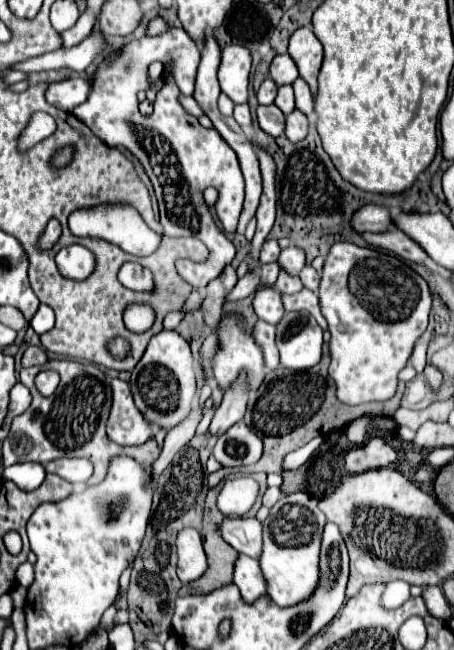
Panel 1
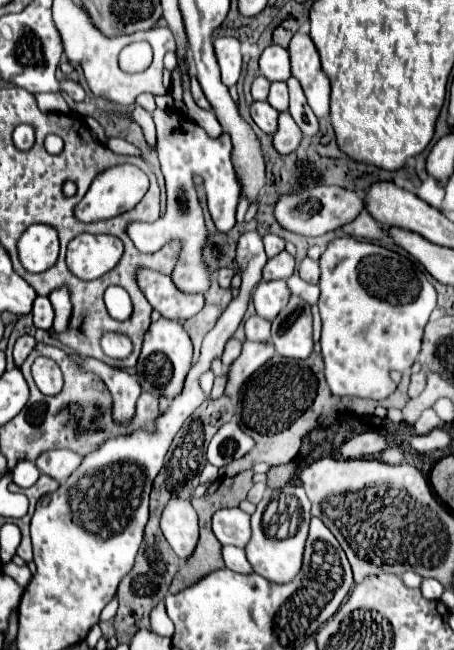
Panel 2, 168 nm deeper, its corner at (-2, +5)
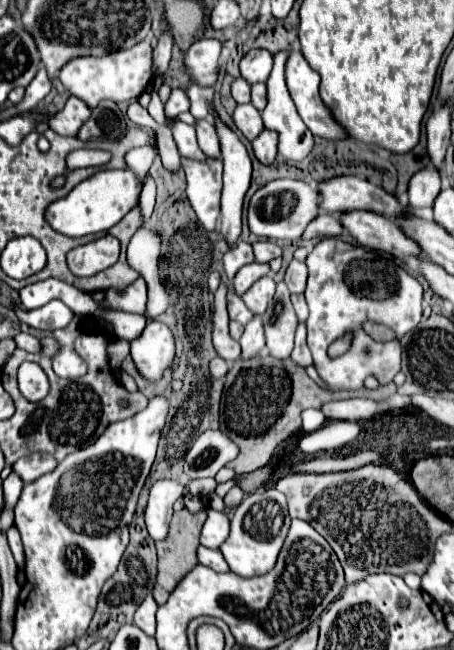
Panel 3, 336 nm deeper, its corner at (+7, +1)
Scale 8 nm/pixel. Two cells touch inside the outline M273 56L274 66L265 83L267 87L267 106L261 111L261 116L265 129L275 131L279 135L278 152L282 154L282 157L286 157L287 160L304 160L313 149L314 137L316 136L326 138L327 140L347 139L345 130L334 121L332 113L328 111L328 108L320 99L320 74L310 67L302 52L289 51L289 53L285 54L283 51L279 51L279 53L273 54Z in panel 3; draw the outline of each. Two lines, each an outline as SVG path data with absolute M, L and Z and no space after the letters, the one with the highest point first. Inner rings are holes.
M279 51L273 56L274 66L265 83L267 87L267 106L261 111L263 125L265 129L275 131L279 135L278 152L282 154L282 157L286 157L287 160L304 160L314 147L314 137L297 113L296 106L286 86L285 65L287 55L283 51Z
M289 51L286 55L286 86L297 113L313 137L320 136L327 140L347 139L345 130L334 121L332 113L320 99L320 74L310 67L301 51Z

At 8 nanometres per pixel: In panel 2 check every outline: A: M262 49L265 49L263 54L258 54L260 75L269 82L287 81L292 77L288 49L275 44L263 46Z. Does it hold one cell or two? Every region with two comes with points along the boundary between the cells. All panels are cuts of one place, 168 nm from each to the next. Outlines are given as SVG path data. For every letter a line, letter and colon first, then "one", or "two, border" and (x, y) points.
A: one

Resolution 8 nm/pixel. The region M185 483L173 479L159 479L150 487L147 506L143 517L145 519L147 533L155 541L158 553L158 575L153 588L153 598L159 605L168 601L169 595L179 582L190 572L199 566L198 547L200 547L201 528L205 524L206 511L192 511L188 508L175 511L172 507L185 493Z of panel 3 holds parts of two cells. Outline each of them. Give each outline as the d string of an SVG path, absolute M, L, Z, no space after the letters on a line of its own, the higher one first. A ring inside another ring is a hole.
M159 479L150 487L143 517L147 533L155 542L161 542L169 534L174 502L185 493L185 483L173 479Z
M182 508L182 510L175 511L171 518L167 538L161 542L155 542L158 553L158 575L153 588L153 598L159 605L165 604L169 595L186 574L199 566L197 551L201 546L199 539L206 517L207 513L204 509L195 512L188 508Z

